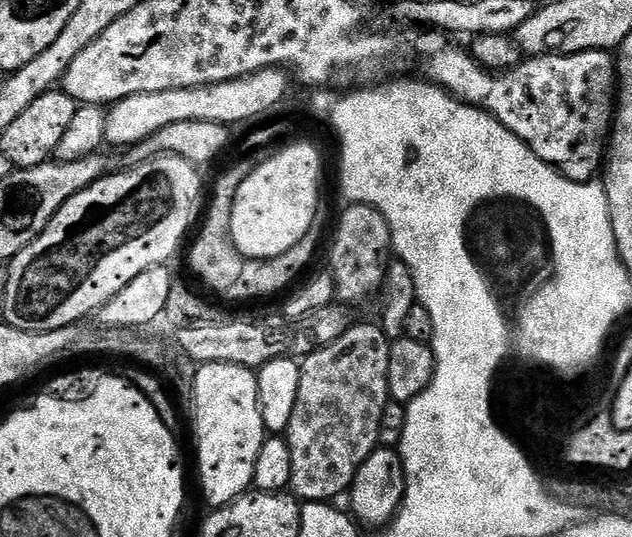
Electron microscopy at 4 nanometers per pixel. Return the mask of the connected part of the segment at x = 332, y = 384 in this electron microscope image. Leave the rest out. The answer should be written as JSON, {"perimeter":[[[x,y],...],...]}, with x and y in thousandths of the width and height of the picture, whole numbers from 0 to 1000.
{"perimeter":[[[566,601],[549,607],[547,618],[532,635],[525,635],[517,646],[506,646],[494,659],[483,663],[475,676],[475,726],[468,730],[468,762],[462,762],[462,784],[456,784],[456,799],[449,806],[449,816],[456,836],[462,844],[462,888],[459,890],[457,912],[464,916],[473,931],[484,937],[514,937],[533,931],[533,922],[546,924],[560,901],[560,885],[566,879],[566,870],[590,844],[600,831],[601,814],[601,777],[608,769],[611,752],[619,749],[617,726],[614,724],[614,665],[617,663],[619,633],[604,618],[603,607],[592,601]]]}

